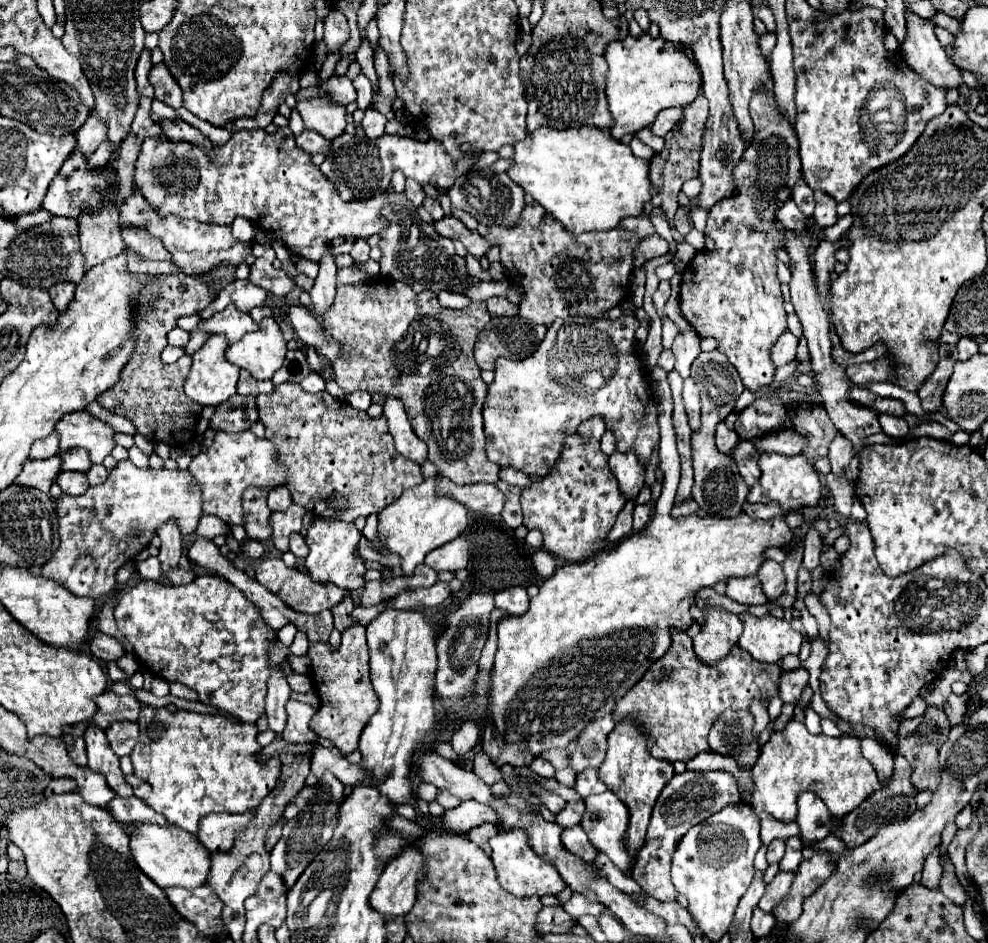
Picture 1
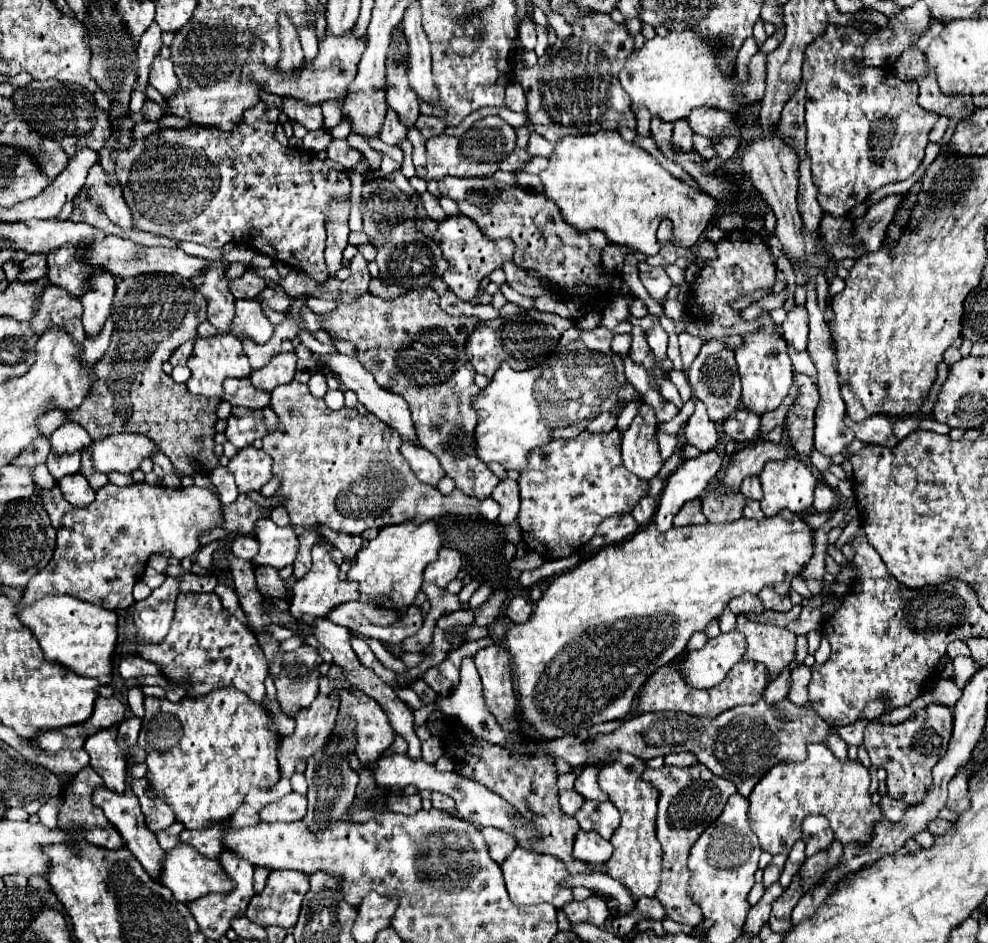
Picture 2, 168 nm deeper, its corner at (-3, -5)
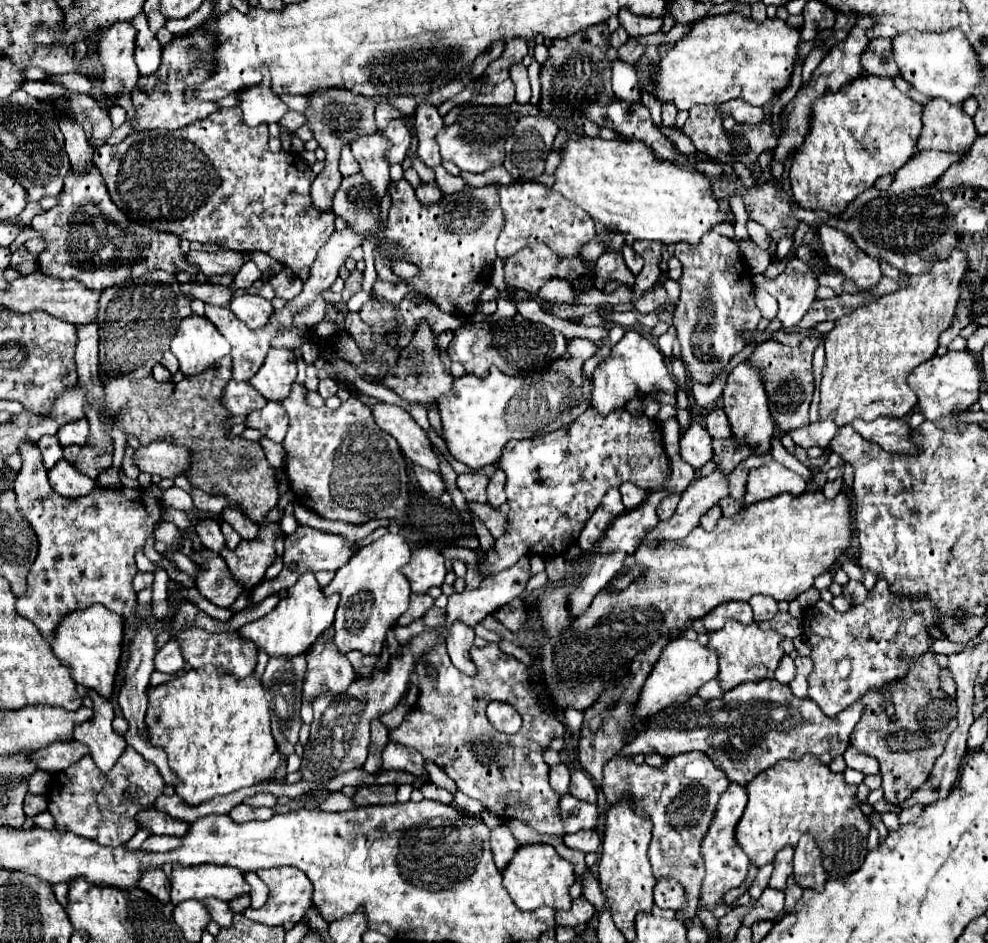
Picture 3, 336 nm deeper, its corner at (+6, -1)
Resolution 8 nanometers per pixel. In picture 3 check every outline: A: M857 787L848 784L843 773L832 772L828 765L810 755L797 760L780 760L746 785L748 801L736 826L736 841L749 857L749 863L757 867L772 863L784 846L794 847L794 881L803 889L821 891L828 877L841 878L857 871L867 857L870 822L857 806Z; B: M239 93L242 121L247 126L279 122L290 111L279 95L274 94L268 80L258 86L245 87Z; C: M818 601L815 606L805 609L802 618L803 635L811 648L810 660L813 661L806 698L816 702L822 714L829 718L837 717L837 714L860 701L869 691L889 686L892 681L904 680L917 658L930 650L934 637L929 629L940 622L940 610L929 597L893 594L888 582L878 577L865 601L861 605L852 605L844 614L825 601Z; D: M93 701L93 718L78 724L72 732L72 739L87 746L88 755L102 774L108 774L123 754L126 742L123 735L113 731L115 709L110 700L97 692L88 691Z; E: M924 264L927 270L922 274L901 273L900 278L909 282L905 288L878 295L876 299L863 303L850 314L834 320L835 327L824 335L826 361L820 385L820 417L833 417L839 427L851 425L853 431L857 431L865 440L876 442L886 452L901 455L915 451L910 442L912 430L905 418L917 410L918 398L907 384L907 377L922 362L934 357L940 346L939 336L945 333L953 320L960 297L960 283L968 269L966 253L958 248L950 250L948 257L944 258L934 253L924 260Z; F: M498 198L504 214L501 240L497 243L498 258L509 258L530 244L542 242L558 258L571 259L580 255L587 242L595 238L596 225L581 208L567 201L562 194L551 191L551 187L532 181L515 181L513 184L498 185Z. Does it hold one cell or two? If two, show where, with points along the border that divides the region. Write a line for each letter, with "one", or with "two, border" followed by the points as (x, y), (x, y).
A: two, border (795, 847), (797, 840), (805, 832), (809, 832), (821, 851), (822, 864), (828, 876)
B: one
C: one
D: one
E: two, border (904, 418), (902, 416), (897, 418), (883, 415), (866, 420), (856, 417), (850, 424)
F: one

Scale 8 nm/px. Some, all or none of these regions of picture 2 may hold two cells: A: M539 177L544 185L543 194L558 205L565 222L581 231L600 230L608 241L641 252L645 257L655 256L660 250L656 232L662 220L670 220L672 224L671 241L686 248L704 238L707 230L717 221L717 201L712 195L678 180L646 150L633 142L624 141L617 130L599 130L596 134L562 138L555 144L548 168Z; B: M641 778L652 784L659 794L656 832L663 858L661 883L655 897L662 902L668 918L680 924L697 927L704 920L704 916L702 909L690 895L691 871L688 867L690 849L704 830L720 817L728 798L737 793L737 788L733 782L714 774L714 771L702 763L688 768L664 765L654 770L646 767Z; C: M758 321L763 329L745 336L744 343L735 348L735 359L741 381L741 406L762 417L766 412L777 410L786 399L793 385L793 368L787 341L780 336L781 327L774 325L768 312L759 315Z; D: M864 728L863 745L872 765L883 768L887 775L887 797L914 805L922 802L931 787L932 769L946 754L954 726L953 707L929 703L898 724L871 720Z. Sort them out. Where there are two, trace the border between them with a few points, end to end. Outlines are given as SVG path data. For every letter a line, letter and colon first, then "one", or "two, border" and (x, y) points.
A: one
B: one
C: one
D: one

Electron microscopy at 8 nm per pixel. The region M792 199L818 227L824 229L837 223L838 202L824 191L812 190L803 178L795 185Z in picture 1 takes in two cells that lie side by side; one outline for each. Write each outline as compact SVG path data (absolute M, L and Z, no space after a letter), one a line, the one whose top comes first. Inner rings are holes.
M803 178L795 185L792 199L802 210L803 214L811 219L815 208L814 190L807 185Z
M814 190L815 208L811 221L813 224L824 229L837 223L838 202L824 191Z

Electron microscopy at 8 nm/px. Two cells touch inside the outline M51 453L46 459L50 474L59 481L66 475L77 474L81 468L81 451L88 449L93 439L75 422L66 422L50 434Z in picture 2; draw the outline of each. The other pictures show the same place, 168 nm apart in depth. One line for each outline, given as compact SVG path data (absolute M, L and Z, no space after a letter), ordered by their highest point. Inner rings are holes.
M66 422L50 434L51 453L62 455L77 453L92 444L89 432L75 422Z
M81 452L62 455L50 453L46 459L45 465L54 479L59 481L66 475L80 472Z

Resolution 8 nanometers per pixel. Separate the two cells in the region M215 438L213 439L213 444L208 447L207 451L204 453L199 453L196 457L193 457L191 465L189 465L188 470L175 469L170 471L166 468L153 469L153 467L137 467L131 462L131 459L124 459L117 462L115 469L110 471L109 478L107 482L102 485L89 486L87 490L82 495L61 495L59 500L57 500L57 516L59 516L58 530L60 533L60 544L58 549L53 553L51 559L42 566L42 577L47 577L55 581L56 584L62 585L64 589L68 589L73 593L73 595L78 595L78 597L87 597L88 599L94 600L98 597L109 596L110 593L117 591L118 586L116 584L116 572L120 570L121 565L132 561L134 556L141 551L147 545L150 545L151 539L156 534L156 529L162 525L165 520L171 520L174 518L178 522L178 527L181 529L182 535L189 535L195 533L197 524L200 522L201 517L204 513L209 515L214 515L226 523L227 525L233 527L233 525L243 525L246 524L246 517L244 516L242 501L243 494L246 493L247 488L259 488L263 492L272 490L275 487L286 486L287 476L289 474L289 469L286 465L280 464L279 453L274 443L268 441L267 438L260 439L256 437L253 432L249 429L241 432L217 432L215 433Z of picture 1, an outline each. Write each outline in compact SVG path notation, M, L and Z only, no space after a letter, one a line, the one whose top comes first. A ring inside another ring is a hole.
M249 429L241 432L217 432L213 444L204 453L193 457L189 473L200 485L203 514L214 515L233 527L246 524L242 501L247 488L259 488L263 492L286 486L289 469L280 464L274 443L267 438L256 437Z
M127 458L117 462L115 469L110 471L107 482L102 485L89 486L82 495L61 495L57 500L57 516L61 541L51 559L42 566L40 575L62 585L73 595L94 600L117 591L117 570L120 570L121 565L132 561L144 547L150 545L156 529L165 520L174 518L184 536L195 533L197 524L203 516L200 485L196 484L188 470L170 471L166 468L137 467Z

